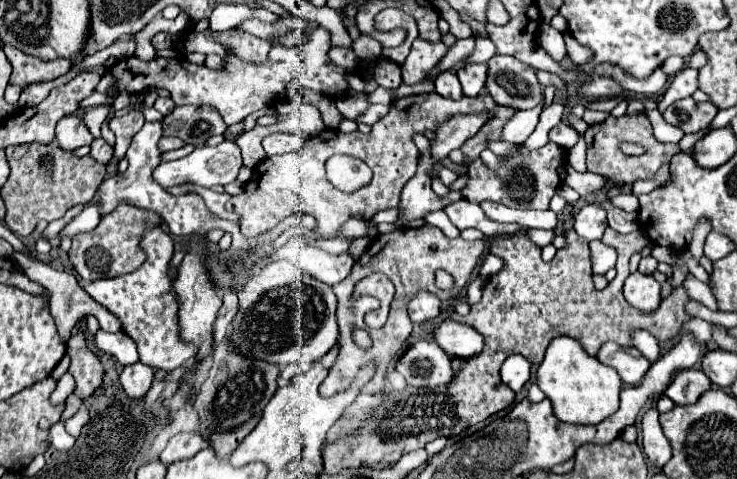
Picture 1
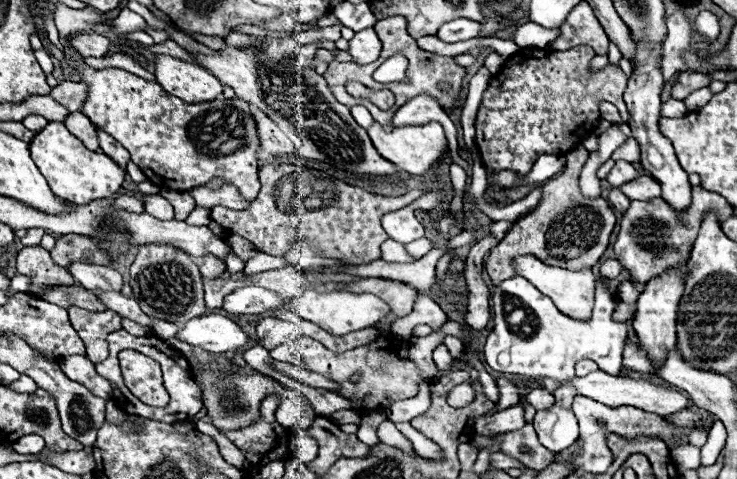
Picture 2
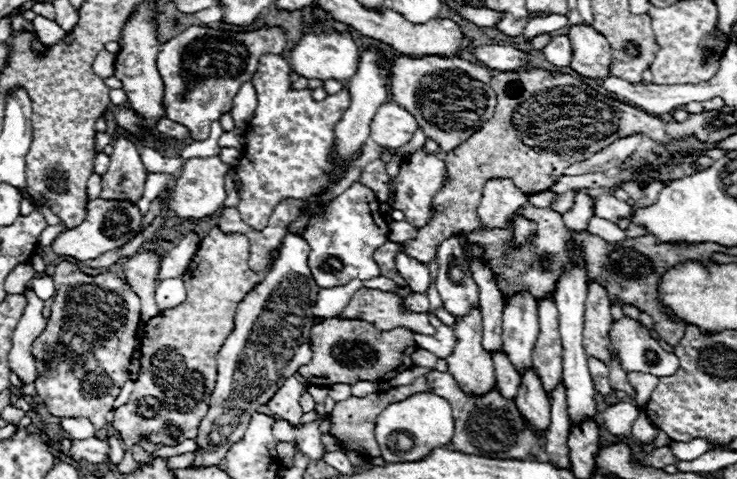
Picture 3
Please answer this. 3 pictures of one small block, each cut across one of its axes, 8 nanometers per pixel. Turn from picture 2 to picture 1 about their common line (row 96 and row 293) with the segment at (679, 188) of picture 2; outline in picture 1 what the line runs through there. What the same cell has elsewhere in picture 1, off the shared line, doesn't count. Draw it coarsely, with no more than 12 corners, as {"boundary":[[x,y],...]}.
{"boundary":[[650,274],[626,278],[630,306],[652,312],[660,306],[660,284]]}

